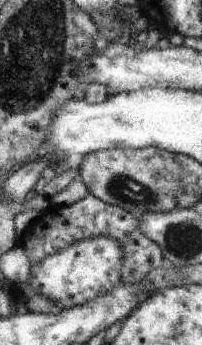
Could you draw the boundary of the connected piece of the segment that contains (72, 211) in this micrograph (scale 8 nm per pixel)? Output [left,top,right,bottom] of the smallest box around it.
[16,192,163,284]

